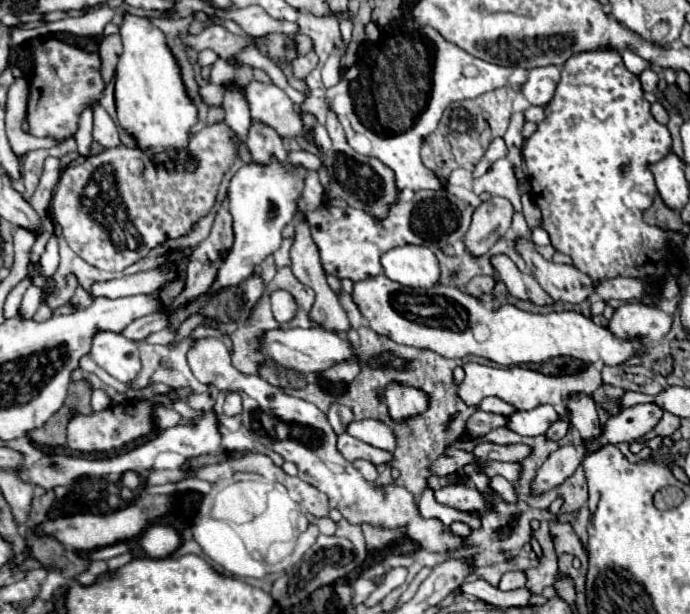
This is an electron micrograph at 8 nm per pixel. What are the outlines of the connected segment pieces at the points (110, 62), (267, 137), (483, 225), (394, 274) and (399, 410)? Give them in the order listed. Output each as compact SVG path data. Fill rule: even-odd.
M109 35L101 41L99 45L99 55L101 55L101 73L103 73L103 81L109 83L115 75L115 67L117 67L117 59L121 55L121 37L119 35Z
M251 123L245 143L253 161L263 161L263 165L267 163L267 157L279 157L279 161L287 159L287 151L283 149L279 133L265 123Z
M491 197L483 201L471 219L471 227L465 233L465 245L473 255L485 255L511 227L513 205L503 197Z
M425 245L395 247L381 257L381 267L391 281L413 289L431 289L441 277L437 257Z
M391 381L385 389L385 403L389 409L389 417L401 423L403 419L425 413L425 409L429 407L429 395L417 387Z

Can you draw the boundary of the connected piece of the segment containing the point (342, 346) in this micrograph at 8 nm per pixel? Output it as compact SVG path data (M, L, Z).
M311 327L311 329L271 329L265 331L261 337L261 353L265 353L275 365L281 369L293 369L303 375L325 371L335 363L341 363L345 359L353 357L353 347L347 343L345 337L339 337L331 331L325 331L321 327Z

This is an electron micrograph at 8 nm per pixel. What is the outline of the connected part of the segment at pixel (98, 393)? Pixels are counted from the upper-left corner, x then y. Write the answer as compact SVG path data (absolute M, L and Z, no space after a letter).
M95 389L95 391L93 391L93 397L91 397L91 407L93 407L93 411L107 409L107 405L111 405L111 399L109 399L109 395L105 393L105 389Z

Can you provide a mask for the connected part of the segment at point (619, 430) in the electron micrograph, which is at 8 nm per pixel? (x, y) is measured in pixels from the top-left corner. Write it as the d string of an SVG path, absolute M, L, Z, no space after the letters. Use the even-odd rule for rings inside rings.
M643 403L623 409L615 417L611 417L603 427L603 441L611 441L613 445L621 441L633 443L645 433L649 433L661 417L663 407L659 407L657 403Z

